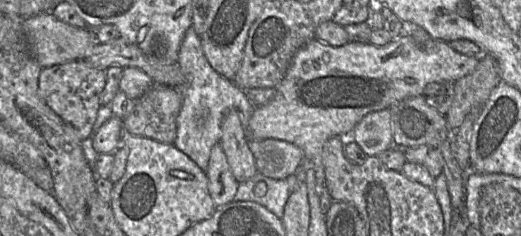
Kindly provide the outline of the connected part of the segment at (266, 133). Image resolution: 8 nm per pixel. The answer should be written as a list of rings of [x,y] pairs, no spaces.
[[[402,34],[397,39],[392,40],[384,46],[375,46],[371,43],[357,43],[357,42],[348,42],[347,44],[340,47],[332,47],[327,45],[317,39],[313,39],[302,46],[293,57],[293,60],[279,85],[275,88],[276,95],[274,99],[262,106],[256,106],[253,112],[252,117],[249,120],[247,127],[247,140],[248,137],[251,137],[256,140],[264,139],[278,139],[284,140],[289,143],[292,143],[298,146],[304,153],[304,158],[310,161],[314,165],[315,174],[316,174],[316,190],[321,204],[321,212],[325,214],[329,208],[332,198],[325,188],[326,178],[325,178],[325,169],[323,168],[323,158],[322,152],[324,144],[334,136],[349,135],[355,125],[368,113],[372,111],[378,111],[382,109],[388,109],[393,104],[402,101],[406,98],[423,95],[424,88],[426,85],[432,82],[440,81],[451,81],[456,82],[458,79],[472,73],[479,63],[479,56],[464,55],[461,54],[452,48],[449,47],[447,42],[444,41],[434,41],[429,43],[428,48],[422,48],[413,37],[408,34]]]

